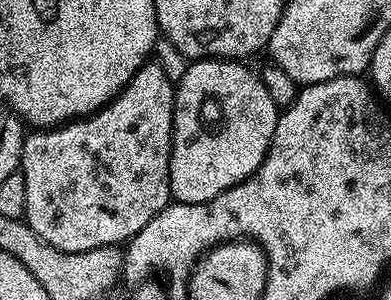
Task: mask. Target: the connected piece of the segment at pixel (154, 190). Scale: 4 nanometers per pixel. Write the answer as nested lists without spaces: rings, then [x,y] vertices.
[[[154,61],[144,63],[138,73],[123,86],[123,92],[111,100],[106,107],[96,111],[94,115],[88,115],[69,123],[50,129],[35,129],[23,140],[23,158],[21,170],[25,177],[25,209],[27,210],[25,222],[53,249],[61,249],[65,253],[85,253],[89,249],[101,249],[126,244],[161,209],[165,209],[172,202],[171,186],[169,185],[169,157],[171,156],[171,111],[175,108],[175,83],[161,69],[161,65]]]

